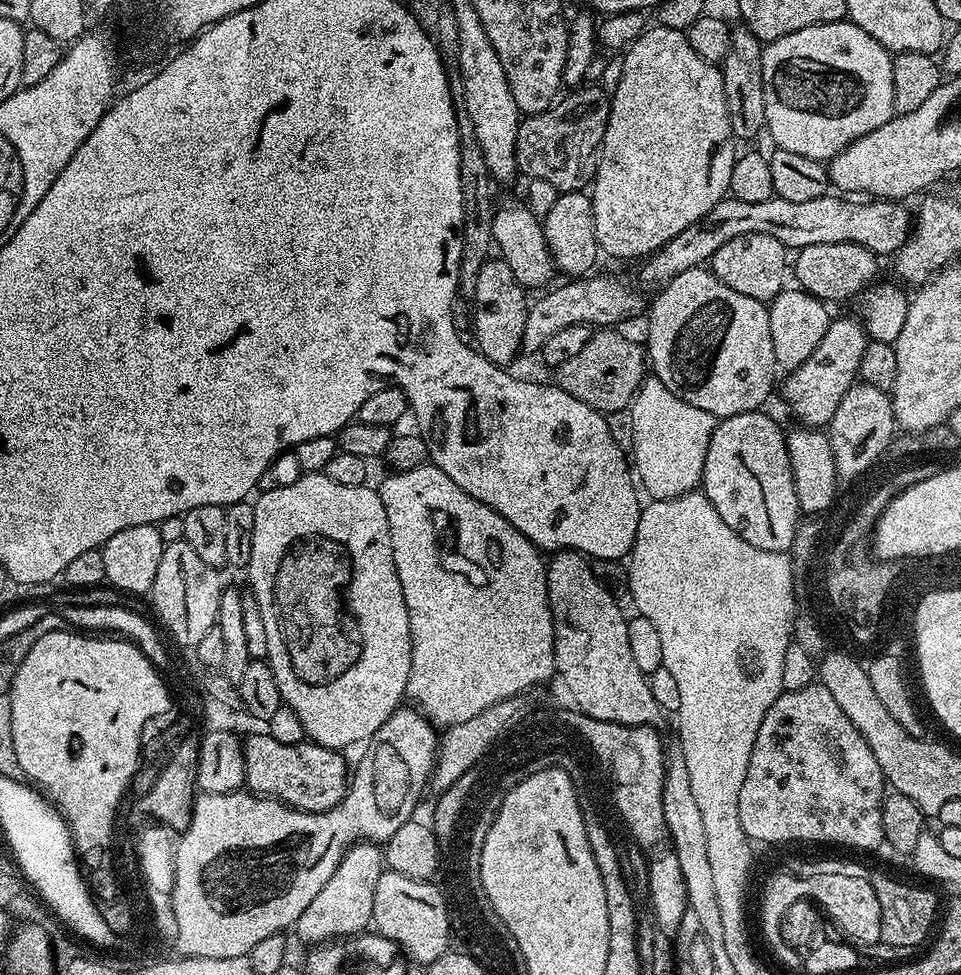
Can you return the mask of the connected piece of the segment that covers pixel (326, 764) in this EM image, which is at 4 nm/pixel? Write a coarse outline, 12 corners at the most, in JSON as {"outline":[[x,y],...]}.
{"outline":[[245,739],[244,783],[304,812],[344,801],[343,751]]}

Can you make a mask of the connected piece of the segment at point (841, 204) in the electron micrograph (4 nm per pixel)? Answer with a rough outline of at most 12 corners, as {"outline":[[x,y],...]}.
{"outline":[[729,194],[643,261],[669,284],[730,238],[788,250],[854,242],[891,257],[912,235],[895,200],[829,194],[742,202]]}

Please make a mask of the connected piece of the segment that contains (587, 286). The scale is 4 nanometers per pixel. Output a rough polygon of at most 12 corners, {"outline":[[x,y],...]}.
{"outline":[[572,278],[528,305],[521,349],[571,324],[620,326],[645,311],[635,283]]}

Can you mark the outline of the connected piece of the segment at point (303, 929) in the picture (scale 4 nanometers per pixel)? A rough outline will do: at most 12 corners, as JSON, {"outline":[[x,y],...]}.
{"outline":[[352,845],[294,932],[308,946],[361,935],[385,870]]}

